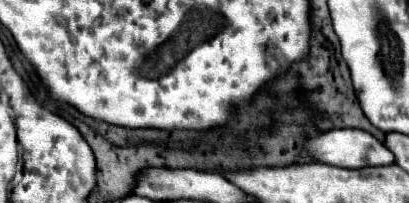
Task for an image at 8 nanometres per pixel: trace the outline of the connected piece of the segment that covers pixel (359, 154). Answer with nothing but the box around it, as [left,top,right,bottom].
[307,128,393,168]

